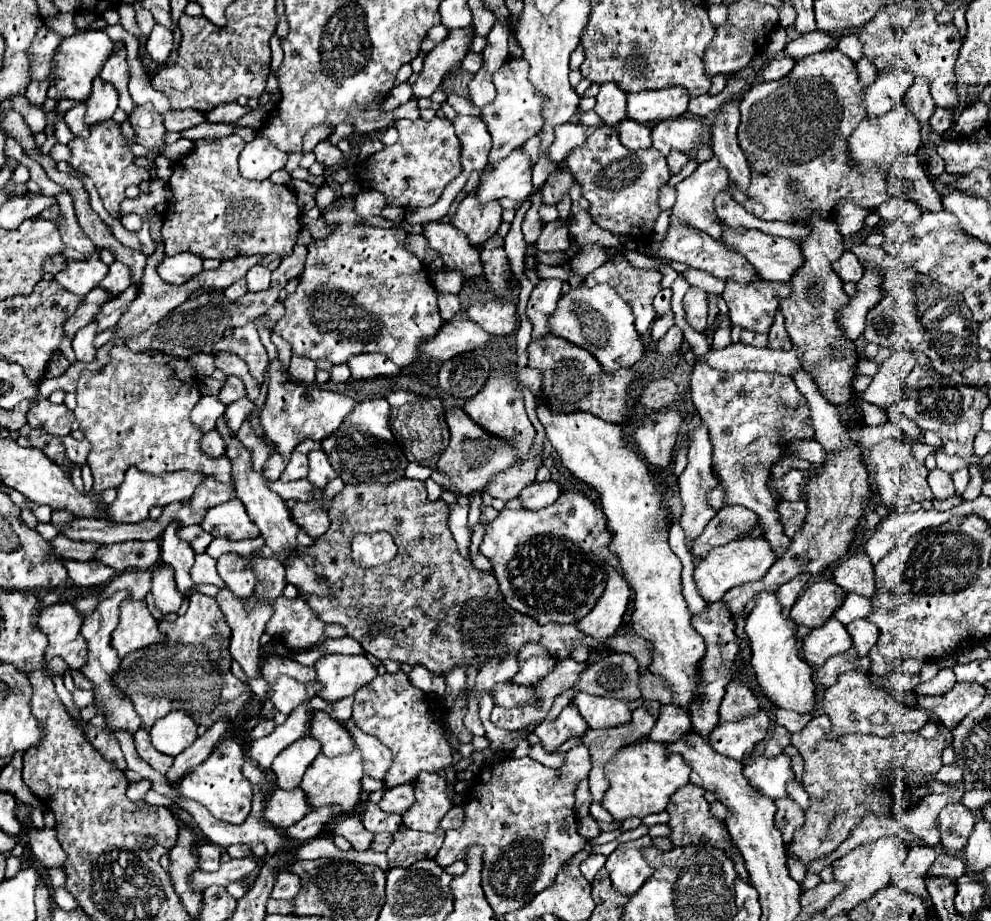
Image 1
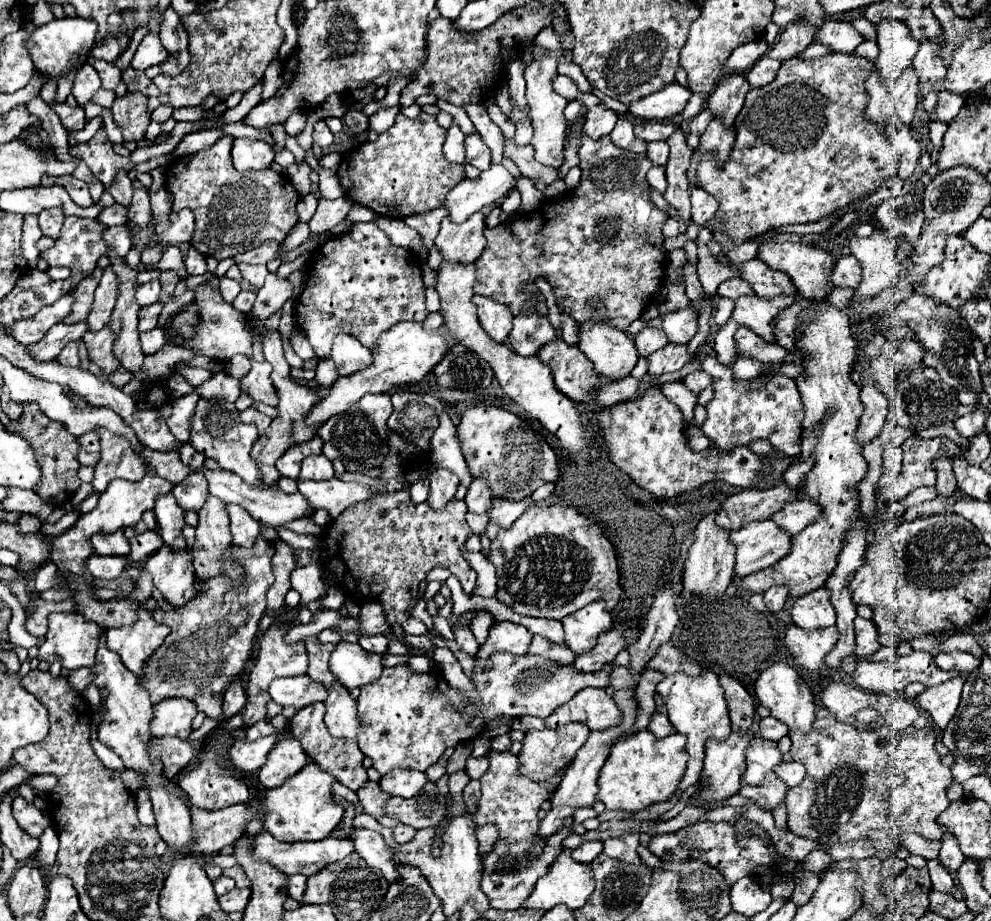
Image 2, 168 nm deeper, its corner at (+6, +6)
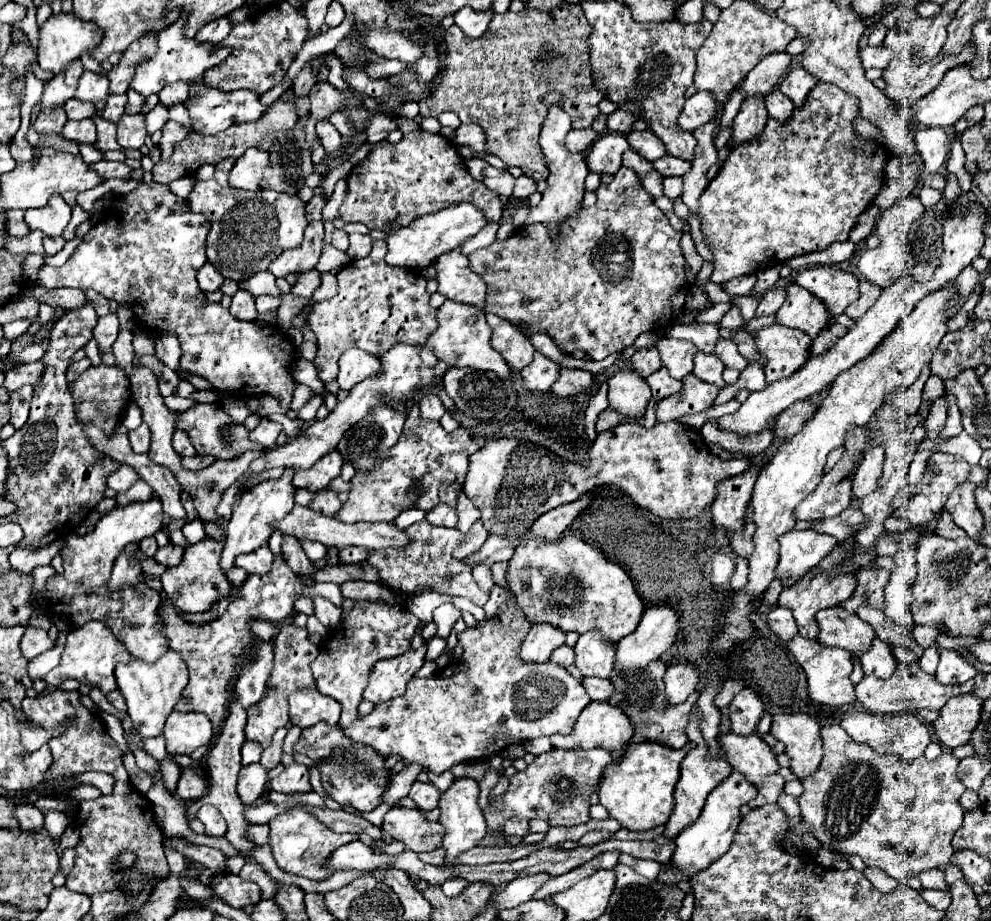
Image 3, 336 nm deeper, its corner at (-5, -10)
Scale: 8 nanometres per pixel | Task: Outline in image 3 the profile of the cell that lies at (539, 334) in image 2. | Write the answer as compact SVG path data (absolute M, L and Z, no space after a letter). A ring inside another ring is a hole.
M535 352L533 362L521 370L521 380L527 392L549 392L555 380L559 378L561 366L551 358Z

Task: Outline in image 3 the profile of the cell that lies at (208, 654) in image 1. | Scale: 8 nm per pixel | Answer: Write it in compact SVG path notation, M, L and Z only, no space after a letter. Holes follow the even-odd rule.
M275 556L271 570L265 576L251 576L247 574L241 586L233 588L229 596L227 612L211 620L209 624L193 624L187 622L177 606L165 598L159 604L161 616L161 634L169 640L169 648L181 652L183 660L187 662L189 670L189 684L185 686L181 700L175 704L177 712L203 712L213 722L213 732L219 732L219 726L225 722L227 706L231 698L231 682L237 680L237 668L247 662L245 654L257 644L255 634L251 632L253 620L265 622L281 622L293 616L293 600L295 596L303 594L305 586L297 580L291 572L287 562L281 556Z

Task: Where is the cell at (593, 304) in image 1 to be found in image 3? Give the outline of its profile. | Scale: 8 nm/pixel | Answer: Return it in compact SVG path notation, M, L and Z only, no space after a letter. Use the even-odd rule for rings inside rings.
M621 368L609 378L609 406L627 418L639 418L651 398L645 378L633 368Z

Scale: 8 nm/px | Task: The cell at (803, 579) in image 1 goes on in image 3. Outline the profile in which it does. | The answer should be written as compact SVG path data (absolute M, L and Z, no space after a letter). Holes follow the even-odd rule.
M775 606L769 614L767 614L767 622L771 626L771 630L785 642L789 642L793 636L797 636L797 624L791 616L789 608L781 608Z

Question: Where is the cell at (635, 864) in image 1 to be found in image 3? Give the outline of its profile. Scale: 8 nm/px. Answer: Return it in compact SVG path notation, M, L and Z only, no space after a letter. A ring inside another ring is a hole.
M621 854L619 856L619 862L621 864L627 864L629 868L633 868L635 872L639 872L641 876L645 876L649 880L655 880L657 878L657 872L661 868L661 864L655 862L655 860L639 860L639 858L633 858L633 856L627 856L627 854Z

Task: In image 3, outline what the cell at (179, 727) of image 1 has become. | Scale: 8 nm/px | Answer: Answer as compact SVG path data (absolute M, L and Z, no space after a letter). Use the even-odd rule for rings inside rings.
M171 712L163 736L167 740L169 754L191 754L199 746L209 744L213 740L213 726L205 714Z

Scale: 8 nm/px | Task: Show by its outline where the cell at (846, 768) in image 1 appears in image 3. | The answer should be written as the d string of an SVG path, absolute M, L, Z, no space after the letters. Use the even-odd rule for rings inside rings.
M831 724L831 726L825 726L821 728L821 738L823 738L823 760L819 764L819 770L815 772L815 776L807 776L805 780L801 780L805 792L799 796L799 804L801 804L801 814L803 814L803 820L811 826L811 834L829 850L833 852L839 852L839 854L857 854L861 856L861 860L867 864L867 866L875 866L875 868L881 868L887 876L895 878L897 882L907 882L911 876L917 876L925 870L931 870L931 868L941 868L945 864L949 864L951 856L953 856L953 848L951 848L951 838L955 834L955 830L961 826L963 822L963 808L959 804L959 798L961 794L965 792L965 786L961 784L961 780L957 778L957 764L959 760L953 758L951 754L943 752L939 758L935 760L927 760L925 756L913 760L911 764L905 764L901 758L893 756L893 754L879 754L875 752L873 748L869 748L869 744L857 744L839 724Z

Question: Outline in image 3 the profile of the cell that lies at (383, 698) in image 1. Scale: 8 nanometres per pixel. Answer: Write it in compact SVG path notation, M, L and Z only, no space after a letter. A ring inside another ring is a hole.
M515 600L501 604L495 622L487 622L483 628L465 628L459 634L459 642L463 644L463 662L459 666L451 664L431 678L411 678L403 696L377 704L369 716L353 722L345 734L353 742L371 746L383 758L399 756L405 766L421 764L421 768L431 774L441 774L459 762L489 758L491 752L497 754L499 750L505 750L507 744L551 734L569 734L581 710L591 702L589 694L565 668L551 662L527 664L519 658L519 646L529 628L531 622L523 616L523 610Z

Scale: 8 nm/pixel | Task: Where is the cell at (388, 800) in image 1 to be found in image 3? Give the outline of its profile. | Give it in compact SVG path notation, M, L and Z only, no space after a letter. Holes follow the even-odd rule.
M413 782L409 798L417 804L421 812L429 812L437 806L441 792L433 784L423 784L423 782Z

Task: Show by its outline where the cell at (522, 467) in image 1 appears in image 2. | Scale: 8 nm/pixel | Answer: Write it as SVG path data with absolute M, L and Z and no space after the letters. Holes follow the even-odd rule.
M474 480L470 484L470 488L468 488L468 494L466 494L464 502L468 504L468 512L484 514L490 508L490 504L492 504L488 484L484 480Z

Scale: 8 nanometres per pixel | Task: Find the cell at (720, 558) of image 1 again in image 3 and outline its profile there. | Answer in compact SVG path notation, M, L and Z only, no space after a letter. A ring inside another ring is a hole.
M791 530L781 536L781 554L775 568L779 580L791 576L803 576L815 568L833 548L837 540L813 530Z

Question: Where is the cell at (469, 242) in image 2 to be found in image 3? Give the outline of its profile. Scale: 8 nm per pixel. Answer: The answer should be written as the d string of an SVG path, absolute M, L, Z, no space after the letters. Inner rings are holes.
M461 250L441 254L435 266L441 294L455 302L473 304L479 308L485 306L487 284L483 276L477 276L477 272L473 272L467 254L463 254Z

